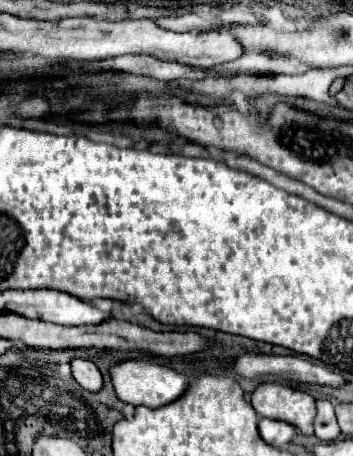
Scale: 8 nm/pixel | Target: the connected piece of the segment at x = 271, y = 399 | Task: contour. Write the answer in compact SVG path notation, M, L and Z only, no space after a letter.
M262 383L252 393L252 407L256 409L256 413L260 417L288 421L288 423L292 423L304 435L312 435L314 433L312 431L312 419L316 415L316 405L314 405L314 397L304 393L304 391L292 389L292 387L282 385L282 383Z

